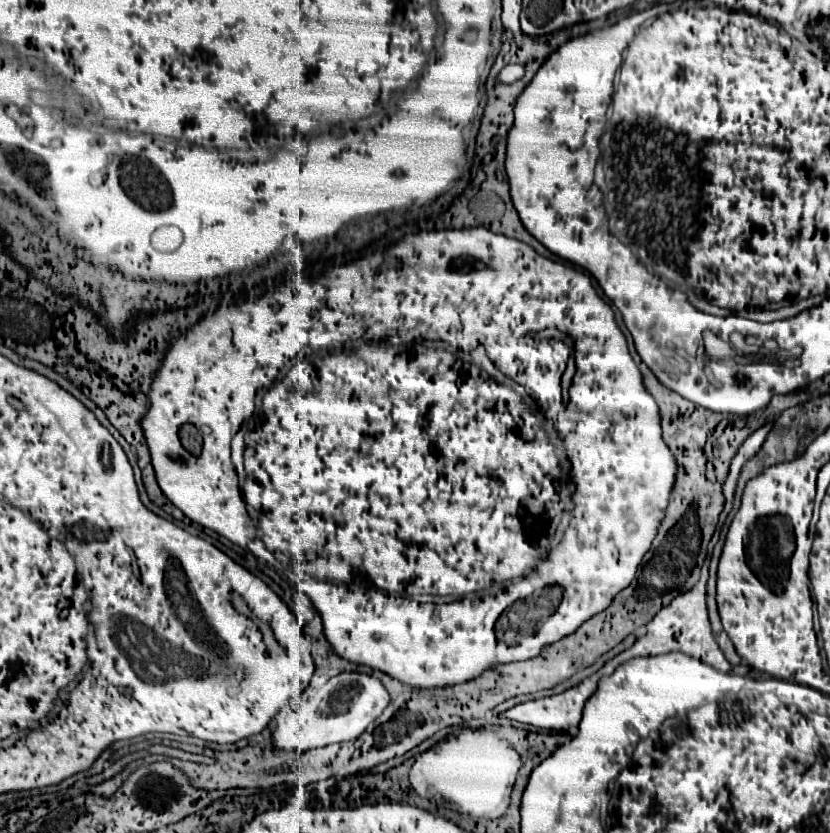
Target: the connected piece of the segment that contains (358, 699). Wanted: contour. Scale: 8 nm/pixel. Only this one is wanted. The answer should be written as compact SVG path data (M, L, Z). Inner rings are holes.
M341 672L315 694L313 702L307 702L295 712L289 712L287 720L281 718L279 728L273 730L273 744L277 748L305 752L333 742L355 740L371 722L375 722L375 718L379 718L379 714L387 708L387 702L387 688L375 676L363 672Z

